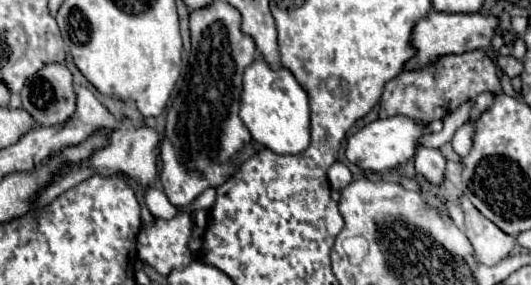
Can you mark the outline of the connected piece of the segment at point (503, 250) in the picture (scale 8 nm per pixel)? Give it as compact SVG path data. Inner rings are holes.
M461 199L461 209L465 213L465 235L469 237L477 259L483 265L495 265L509 257L515 247L515 237L483 217L469 199Z

